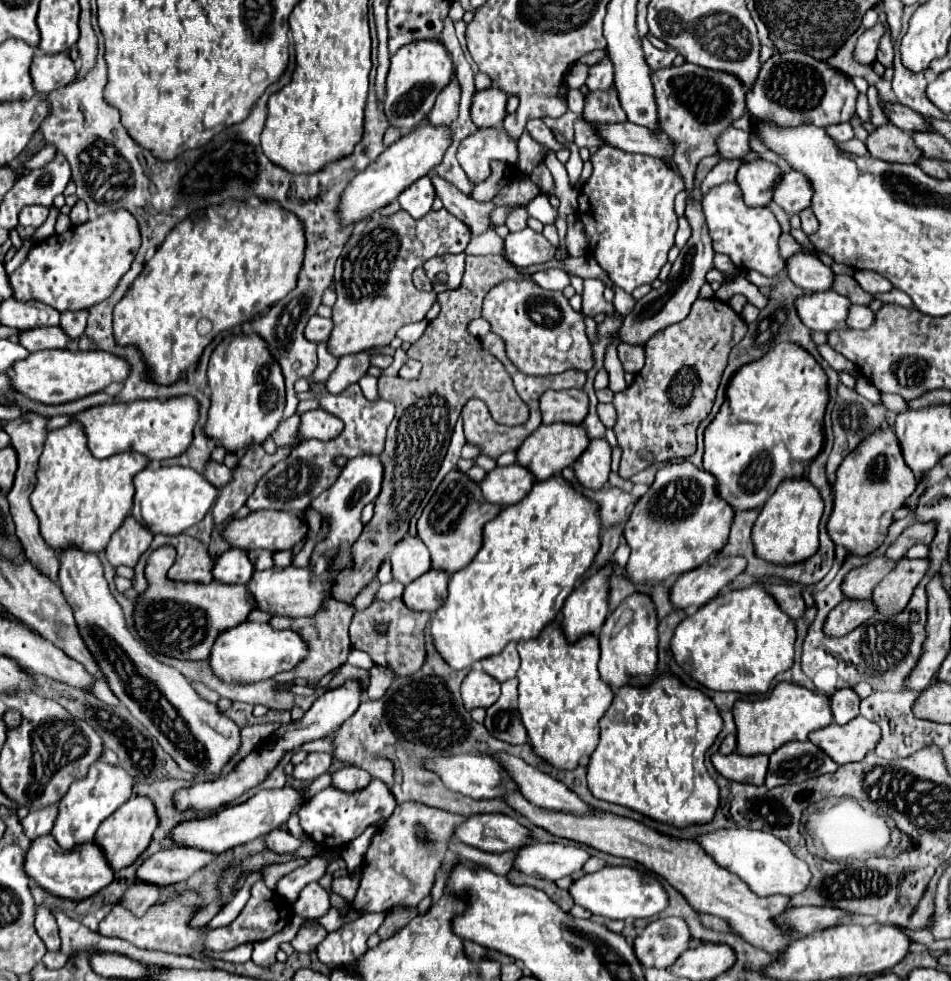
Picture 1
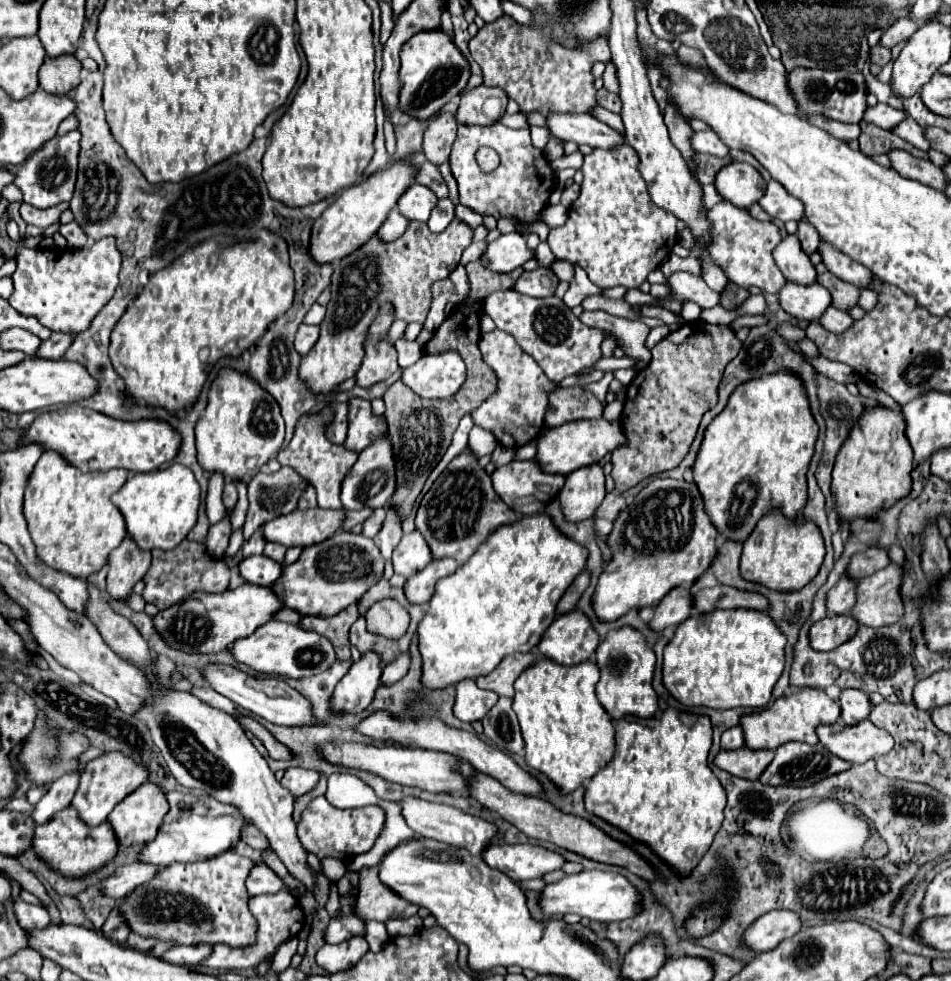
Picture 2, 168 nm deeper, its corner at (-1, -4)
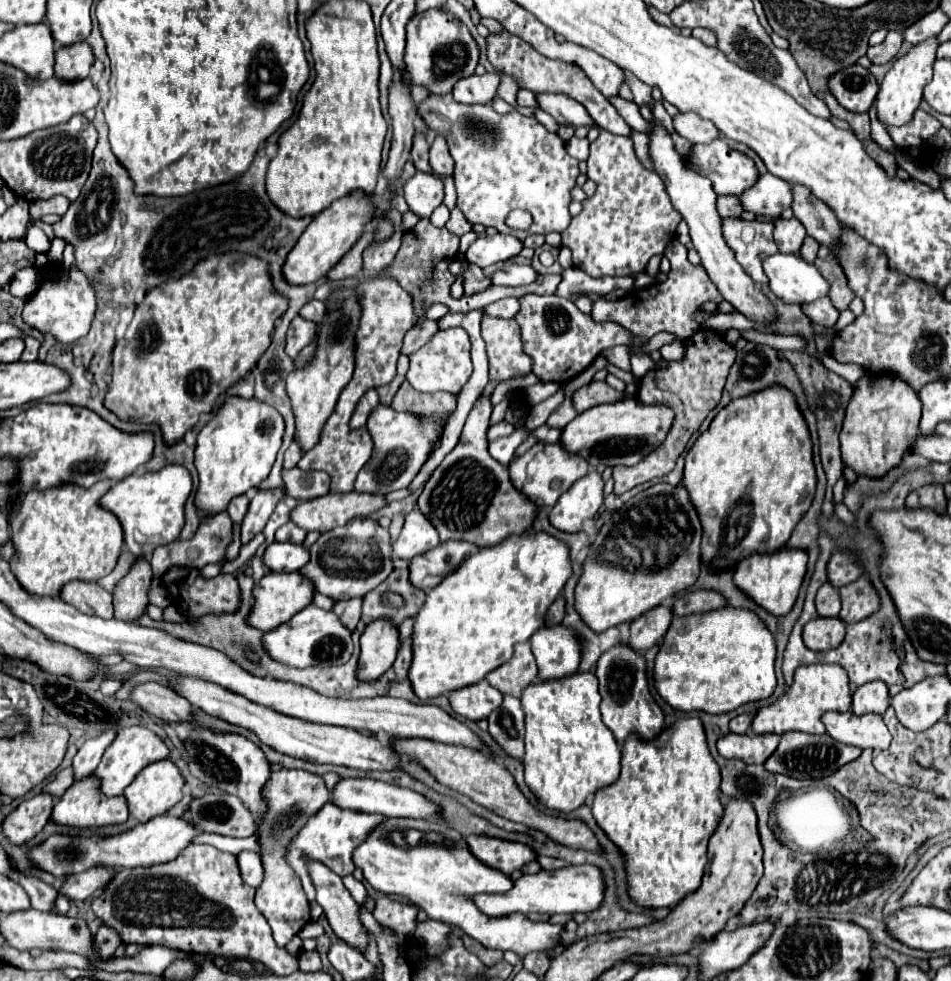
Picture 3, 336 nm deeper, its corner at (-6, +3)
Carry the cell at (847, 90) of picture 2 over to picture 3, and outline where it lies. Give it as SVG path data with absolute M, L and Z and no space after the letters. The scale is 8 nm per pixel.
M856 63L832 75L830 89L844 109L854 113L866 113L876 99L878 83L868 69Z

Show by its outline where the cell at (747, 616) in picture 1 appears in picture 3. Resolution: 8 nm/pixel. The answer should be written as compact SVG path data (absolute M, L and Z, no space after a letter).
M722 607L704 615L674 617L654 659L654 687L676 711L730 713L744 703L768 699L776 687L776 643L748 609Z

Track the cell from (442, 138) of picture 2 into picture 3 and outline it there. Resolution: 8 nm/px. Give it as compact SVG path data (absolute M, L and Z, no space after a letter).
M436 137L430 149L430 167L440 177L450 177L454 173L454 161L448 153L448 145L444 145L442 137Z

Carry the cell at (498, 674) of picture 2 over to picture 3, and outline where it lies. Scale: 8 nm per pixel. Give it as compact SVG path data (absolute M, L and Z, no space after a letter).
M522 643L516 645L516 651L512 659L492 673L488 673L488 683L496 687L502 695L512 695L512 697L522 697L522 691L536 679L536 661L532 657L530 645Z

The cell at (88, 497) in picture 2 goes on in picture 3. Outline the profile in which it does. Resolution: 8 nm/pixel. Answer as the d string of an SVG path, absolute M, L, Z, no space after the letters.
M96 483L92 489L78 489L78 485L66 485L64 489L48 489L48 493L28 493L22 499L22 507L10 521L14 555L10 559L10 569L18 583L32 595L56 597L68 581L98 581L108 575L118 561L124 537L120 521L106 509L98 505L98 499L110 489L112 483Z

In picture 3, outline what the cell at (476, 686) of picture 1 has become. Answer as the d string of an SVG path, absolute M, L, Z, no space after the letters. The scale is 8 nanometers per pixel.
M484 679L476 685L452 691L448 695L448 701L452 711L458 713L460 717L470 721L480 721L486 719L502 703L502 693Z

